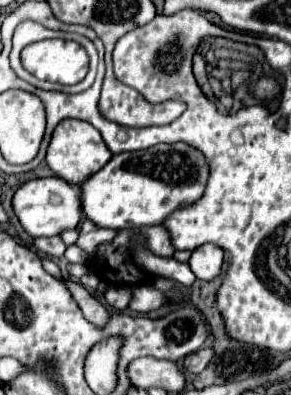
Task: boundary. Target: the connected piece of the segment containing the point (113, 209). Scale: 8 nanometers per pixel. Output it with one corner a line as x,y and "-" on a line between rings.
158,143
142,151
118,153
82,183
82,211
98,227
116,231
162,225
176,209
186,209
204,195
208,177
204,153
188,143

